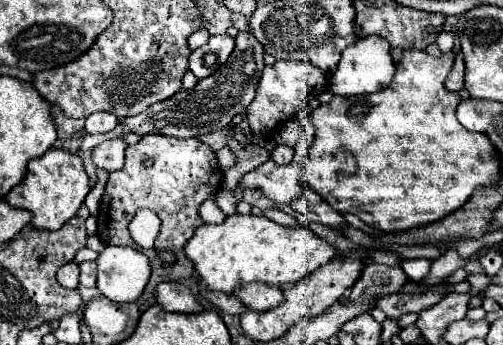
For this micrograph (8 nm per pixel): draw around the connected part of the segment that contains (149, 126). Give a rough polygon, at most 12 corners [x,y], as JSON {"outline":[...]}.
{"outline":[[252,33],[192,91],[120,121],[136,135],[224,129],[256,95],[264,49]]}

